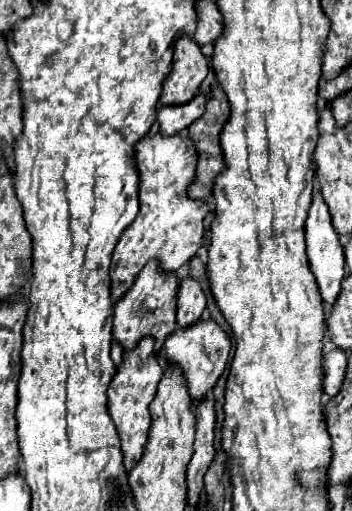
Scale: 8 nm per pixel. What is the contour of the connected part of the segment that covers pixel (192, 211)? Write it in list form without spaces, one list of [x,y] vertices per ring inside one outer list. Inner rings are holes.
[[[196,94],[188,104],[162,106],[158,110],[160,132],[152,138],[142,138],[136,144],[136,168],[140,178],[140,212],[136,220],[124,230],[120,242],[112,254],[110,264],[110,298],[118,302],[134,284],[140,270],[150,262],[158,260],[162,272],[176,272],[182,264],[186,264],[202,246],[204,234],[204,216],[210,208],[202,200],[188,198],[186,190],[190,186],[192,174],[196,170],[196,150],[192,140],[180,136],[200,114],[204,114],[206,100],[202,94]],[[176,134],[176,136],[172,136]]]

